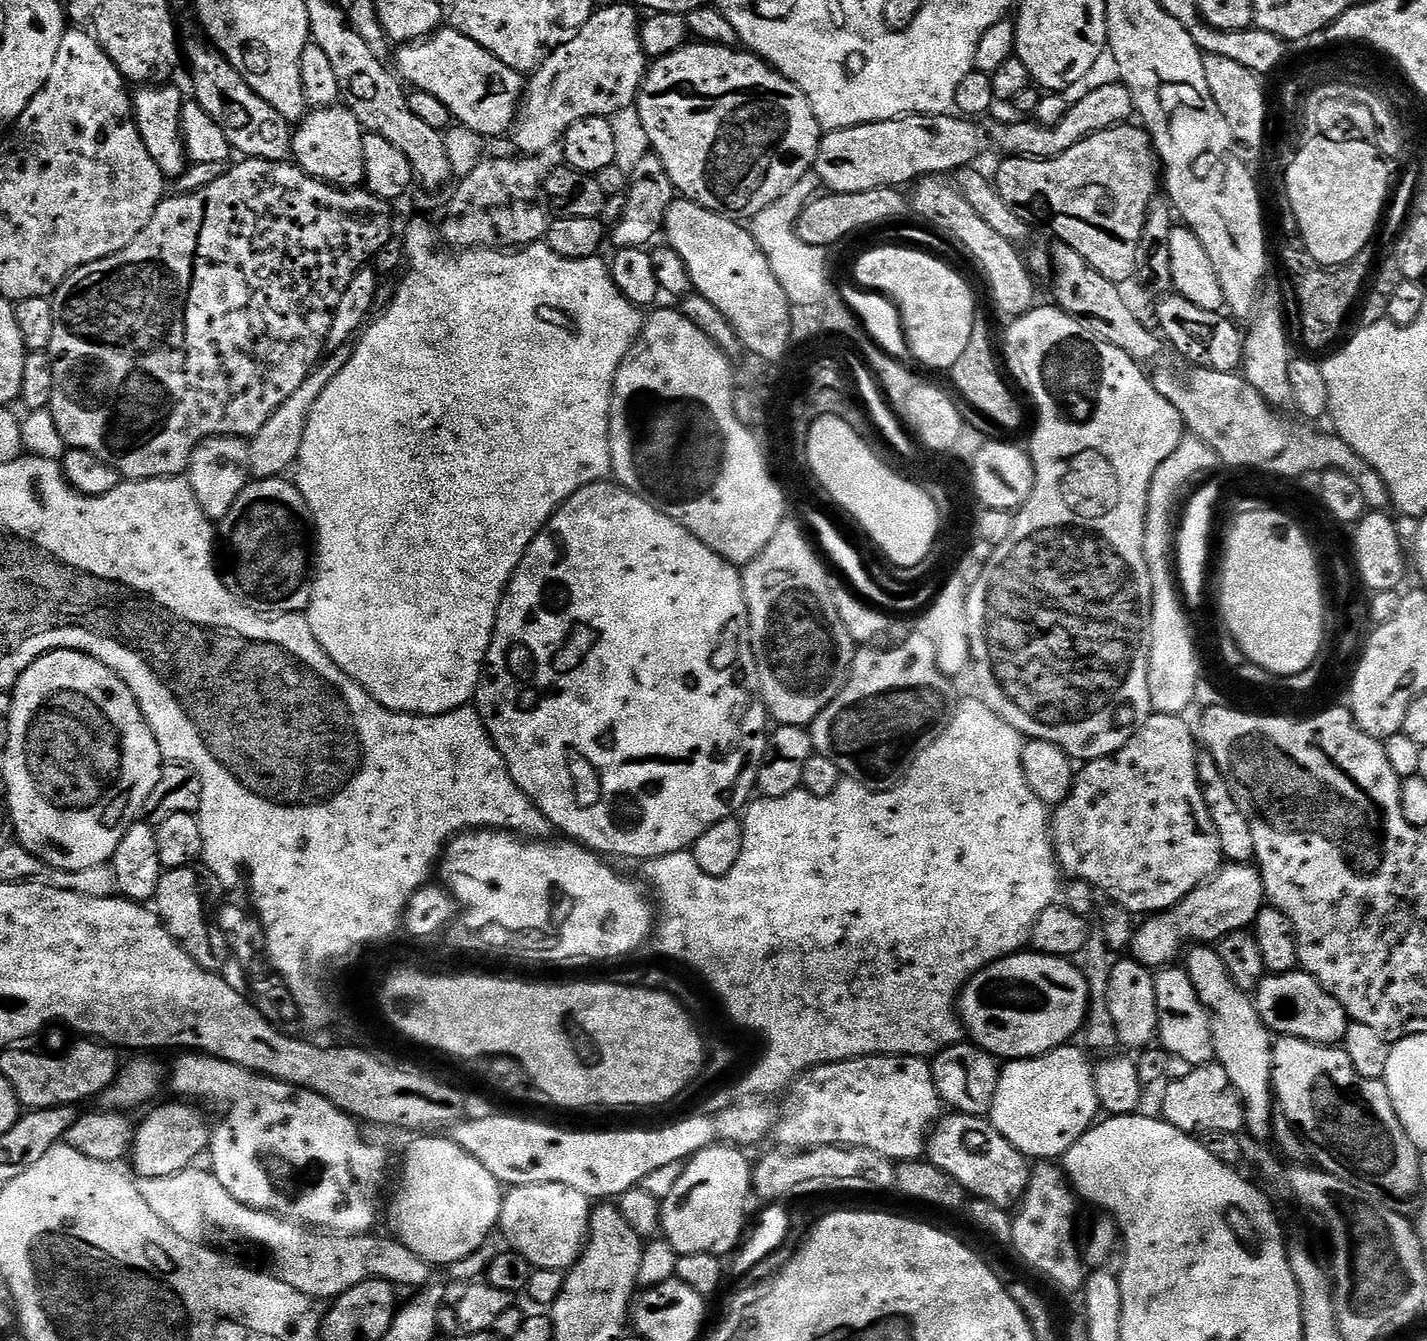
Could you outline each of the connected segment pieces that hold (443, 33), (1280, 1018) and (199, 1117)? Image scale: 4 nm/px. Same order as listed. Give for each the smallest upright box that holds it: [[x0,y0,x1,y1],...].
[[394,26,526,138],[1254,970,1350,1046],[130,1102,212,1178]]

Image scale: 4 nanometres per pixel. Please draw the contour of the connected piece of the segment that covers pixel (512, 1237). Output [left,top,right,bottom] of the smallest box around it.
[499,1184,590,1270]

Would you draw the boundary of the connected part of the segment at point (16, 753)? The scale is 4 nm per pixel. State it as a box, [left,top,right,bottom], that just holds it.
[2,650,166,872]

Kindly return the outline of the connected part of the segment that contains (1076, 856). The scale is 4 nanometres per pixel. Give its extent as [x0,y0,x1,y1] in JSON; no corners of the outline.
[1050,714,1225,914]

